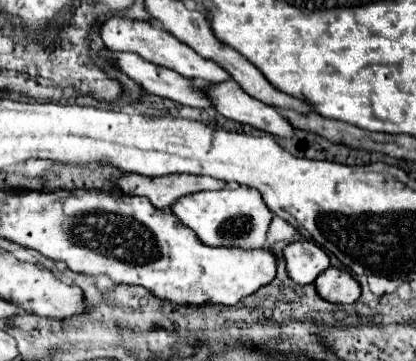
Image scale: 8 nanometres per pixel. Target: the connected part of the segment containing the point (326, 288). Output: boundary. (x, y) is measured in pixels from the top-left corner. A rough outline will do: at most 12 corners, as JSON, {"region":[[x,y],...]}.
{"region":[[338,267],[314,281],[330,303],[354,303],[360,283]]}

